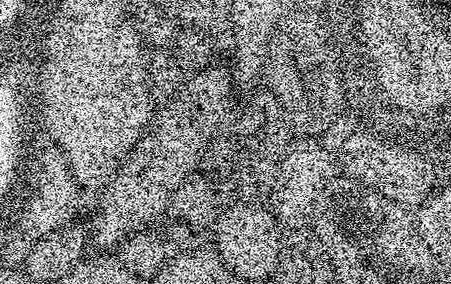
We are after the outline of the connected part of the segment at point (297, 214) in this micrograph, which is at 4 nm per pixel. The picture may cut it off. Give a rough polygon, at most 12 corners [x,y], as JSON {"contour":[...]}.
{"contour":[[301,141],[279,160],[271,210],[305,229],[335,177],[335,155]]}

